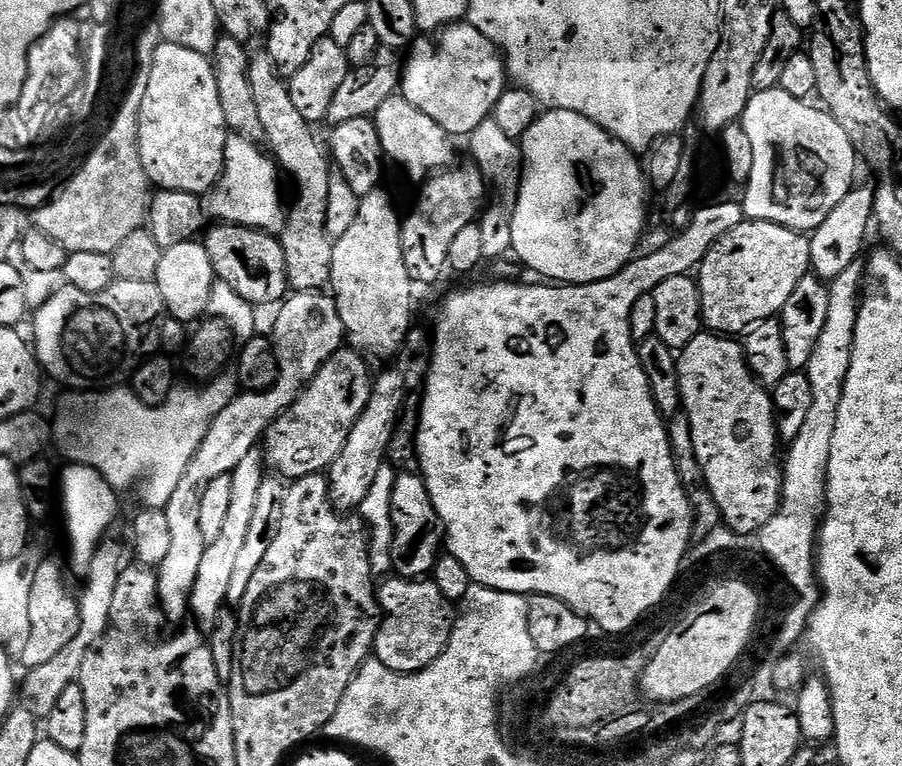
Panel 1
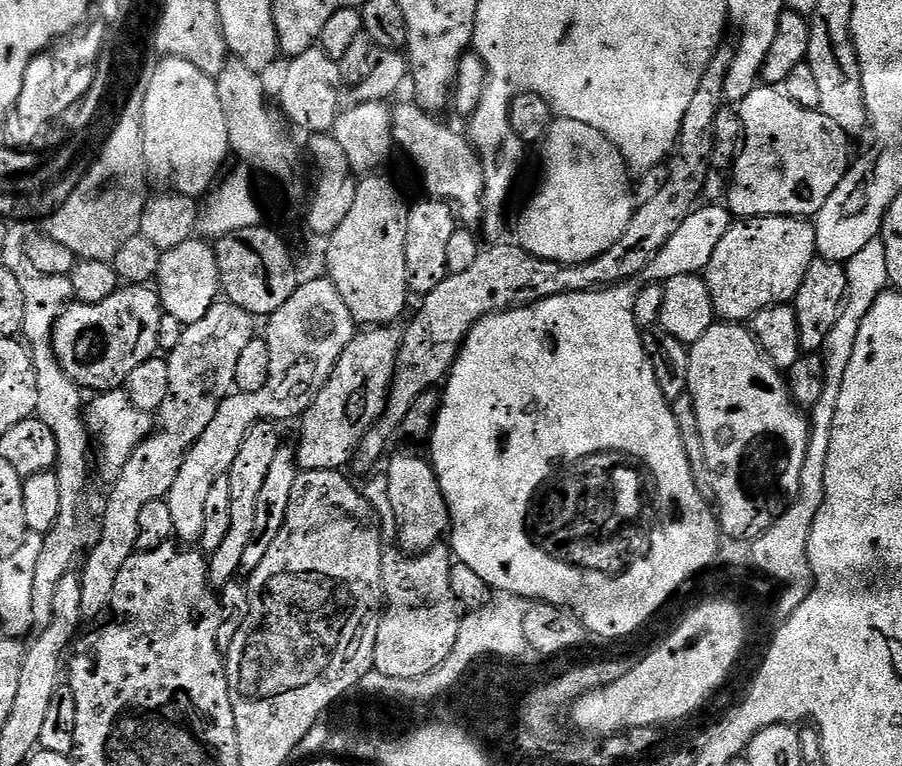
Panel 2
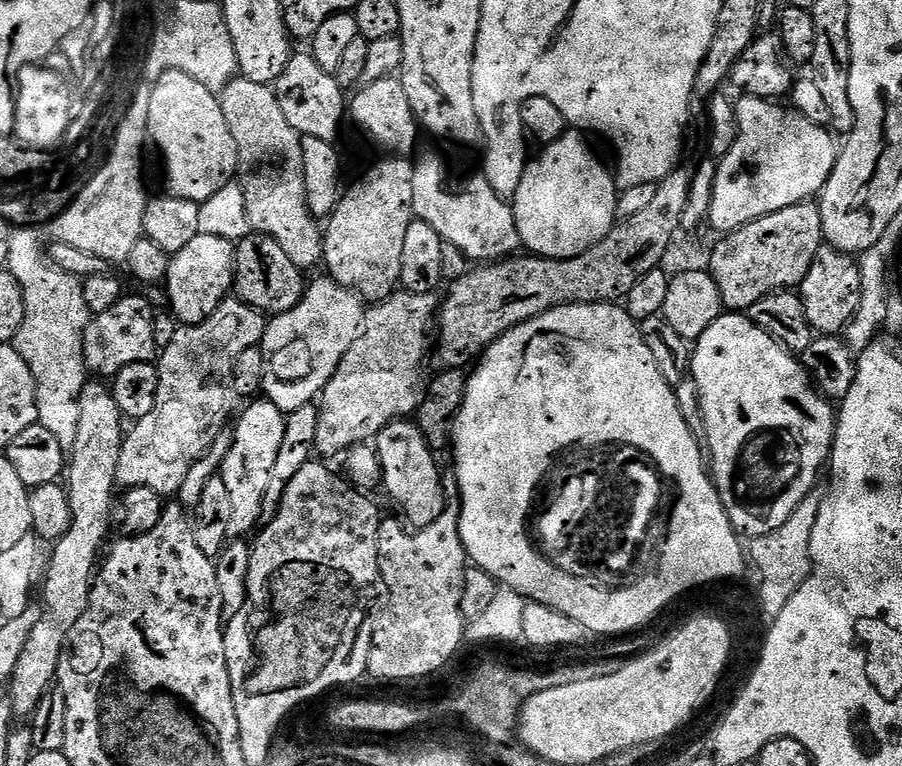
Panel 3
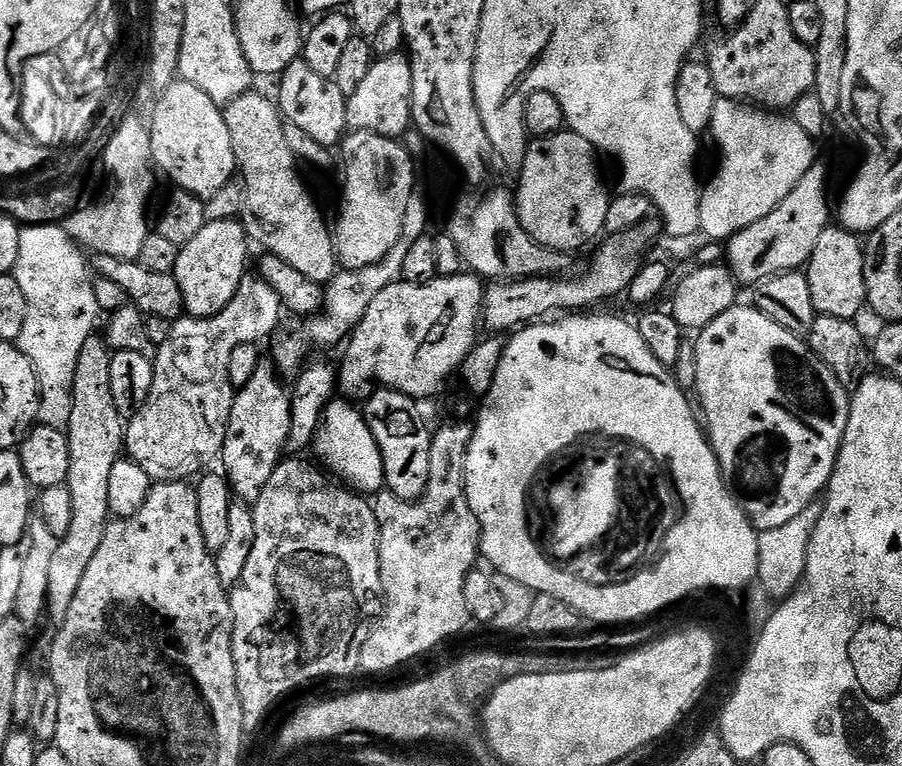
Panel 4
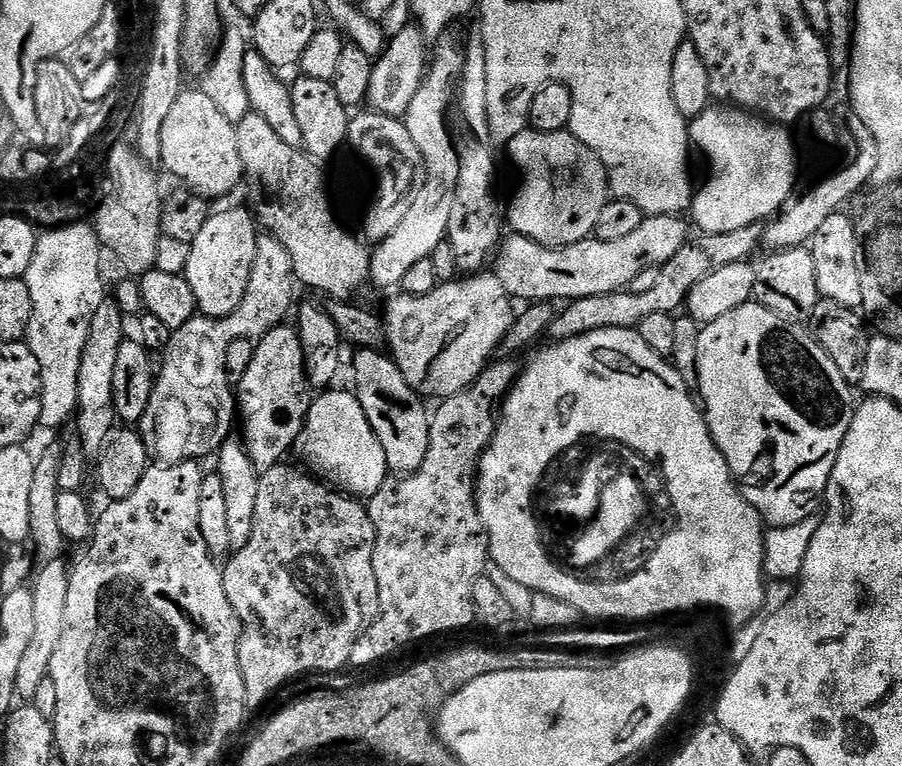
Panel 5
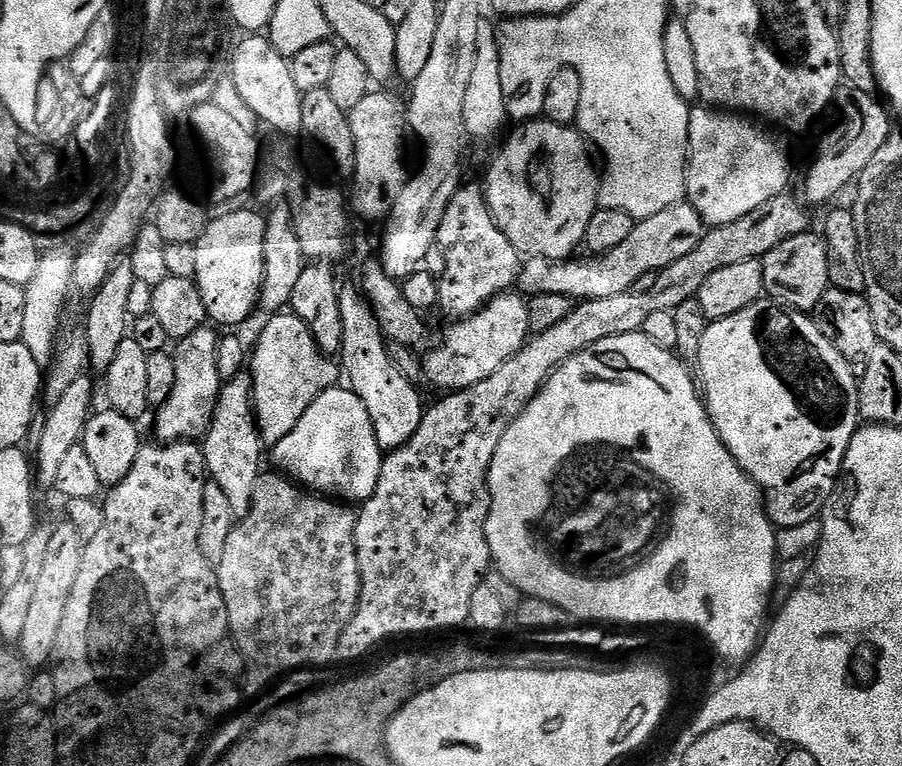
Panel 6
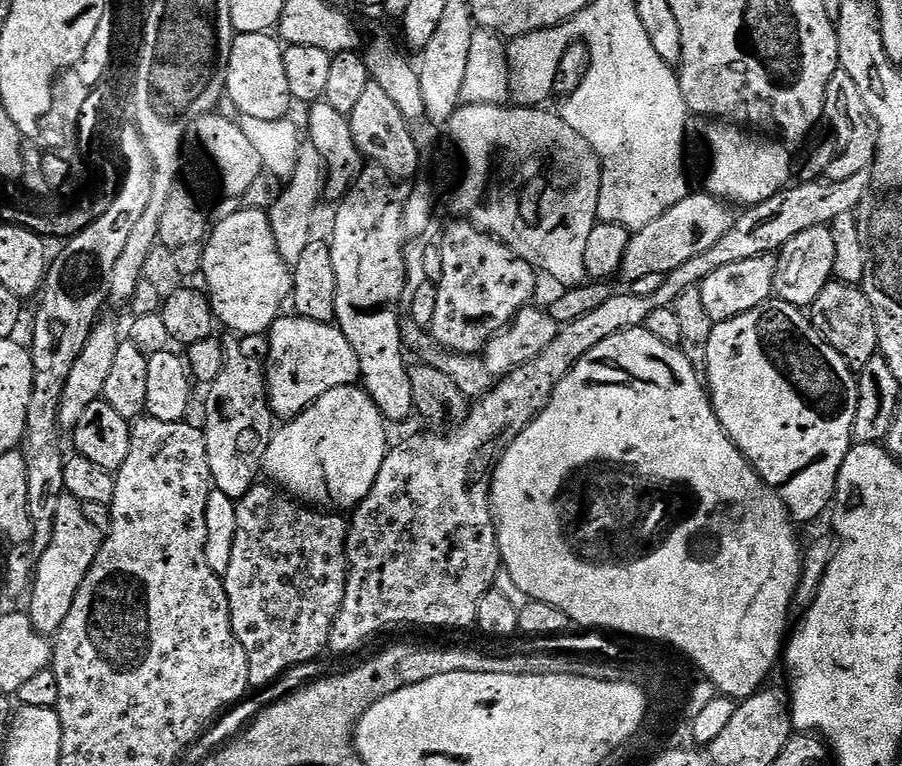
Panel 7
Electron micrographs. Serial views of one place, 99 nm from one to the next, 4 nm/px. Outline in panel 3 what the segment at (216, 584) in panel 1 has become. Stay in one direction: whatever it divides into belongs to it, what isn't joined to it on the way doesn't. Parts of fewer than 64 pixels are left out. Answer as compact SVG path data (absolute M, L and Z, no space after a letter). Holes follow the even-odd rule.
M256 398L245 404L248 405L245 406L244 413L235 417L234 427L230 432L232 445L218 469L218 475L222 482L226 482L230 497L232 538L244 538L249 535L247 532L257 531L264 516L264 499L266 489L270 487L270 473L274 471L274 461L278 458L278 449L282 447L282 434L286 434L286 413L278 410L274 402L267 398Z

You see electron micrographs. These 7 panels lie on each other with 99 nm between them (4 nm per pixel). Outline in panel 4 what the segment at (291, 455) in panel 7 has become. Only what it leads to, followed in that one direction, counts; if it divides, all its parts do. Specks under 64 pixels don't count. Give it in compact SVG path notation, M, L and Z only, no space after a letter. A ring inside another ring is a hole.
M339 402L329 404L327 410L324 411L324 420L320 423L320 429L316 431L315 452L317 456L315 459L351 491L357 494L369 494L368 492L376 494L385 487L382 454L359 407L351 408L350 405L339 404Z

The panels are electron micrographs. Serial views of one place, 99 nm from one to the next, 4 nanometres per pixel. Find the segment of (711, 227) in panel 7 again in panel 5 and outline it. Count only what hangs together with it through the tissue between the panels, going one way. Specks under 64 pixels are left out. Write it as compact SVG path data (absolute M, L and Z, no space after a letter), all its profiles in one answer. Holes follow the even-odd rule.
M650 216L644 219L638 230L622 238L611 242L602 242L595 238L589 238L582 242L563 244L560 248L550 248L547 244L539 244L525 236L508 234L499 241L494 252L494 271L498 282L506 286L509 297L519 302L567 302L578 298L590 298L594 294L610 294L611 292L622 292L631 289L634 278L642 274L642 270L651 268L661 269L678 250L690 238L690 224L687 219L680 216Z

